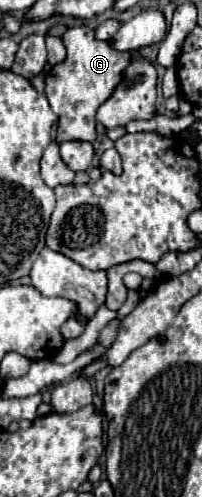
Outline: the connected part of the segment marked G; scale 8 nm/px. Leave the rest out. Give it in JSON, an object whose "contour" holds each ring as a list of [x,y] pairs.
{"contour":[[[80,25],[70,27],[62,35],[66,47],[66,59],[50,69],[46,75],[46,97],[52,111],[58,115],[58,135],[56,141],[94,141],[96,139],[96,111],[98,107],[114,93],[118,81],[122,81],[122,73],[126,65],[130,65],[130,57],[138,57],[138,49],[134,51],[116,51],[110,41],[100,41],[94,35],[94,29]]]}

